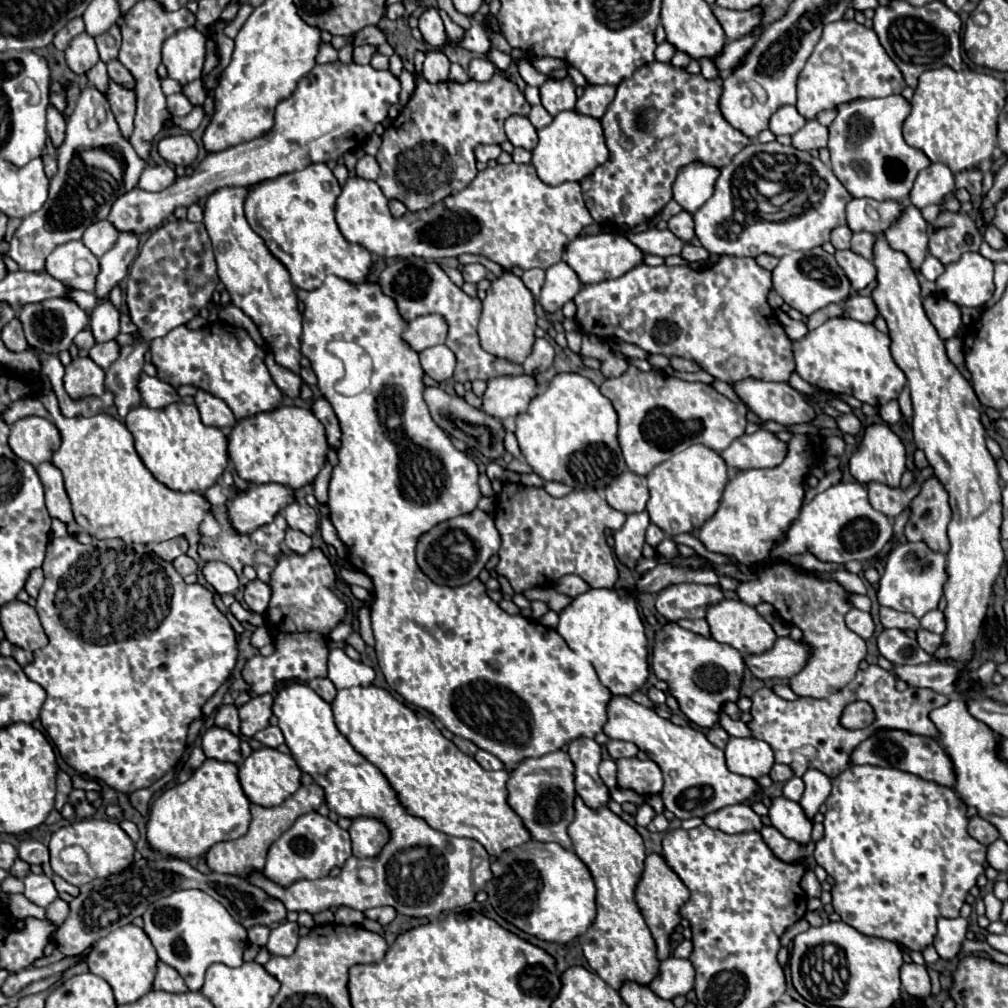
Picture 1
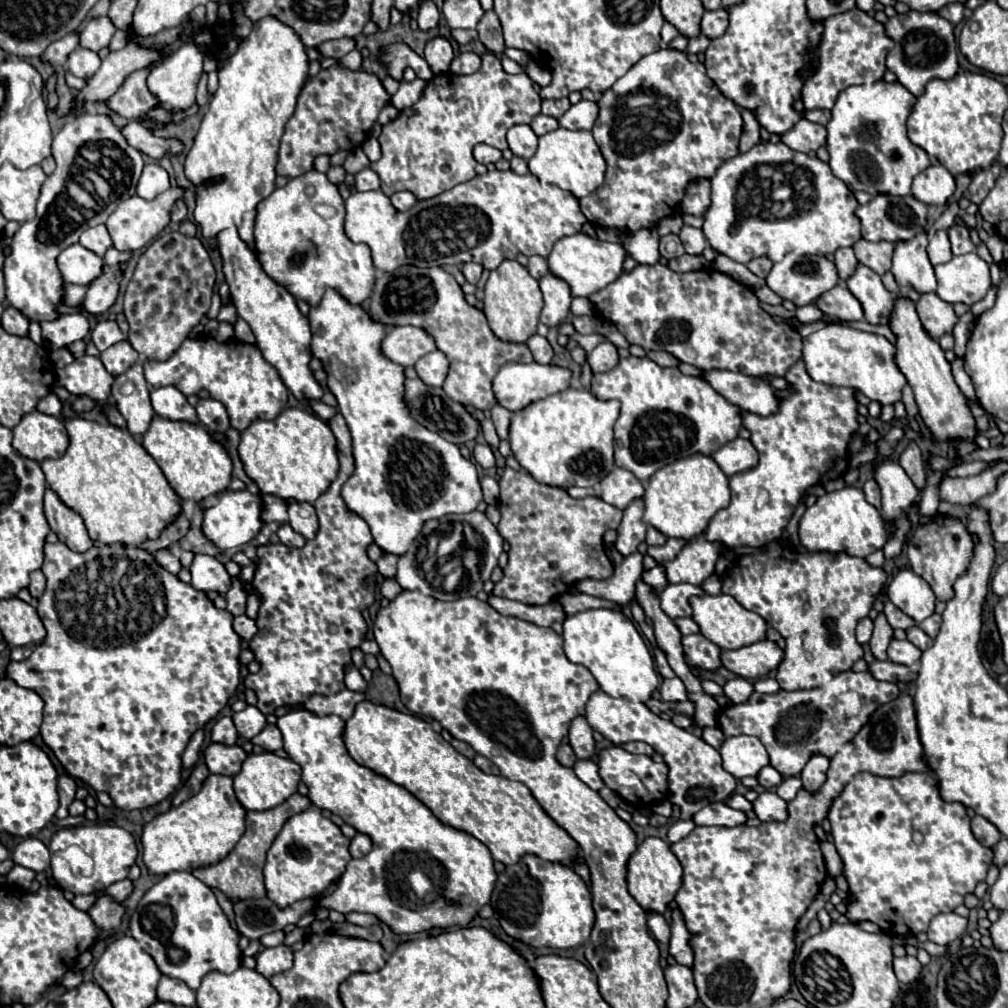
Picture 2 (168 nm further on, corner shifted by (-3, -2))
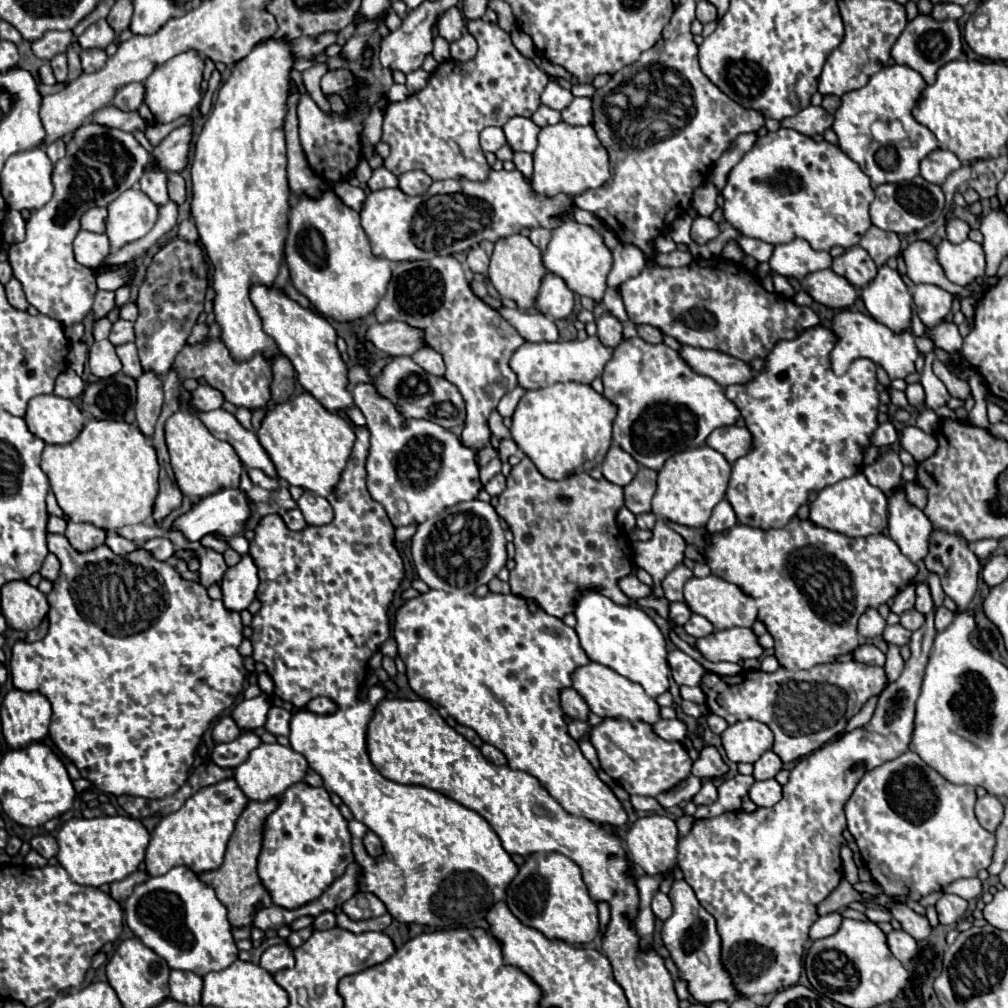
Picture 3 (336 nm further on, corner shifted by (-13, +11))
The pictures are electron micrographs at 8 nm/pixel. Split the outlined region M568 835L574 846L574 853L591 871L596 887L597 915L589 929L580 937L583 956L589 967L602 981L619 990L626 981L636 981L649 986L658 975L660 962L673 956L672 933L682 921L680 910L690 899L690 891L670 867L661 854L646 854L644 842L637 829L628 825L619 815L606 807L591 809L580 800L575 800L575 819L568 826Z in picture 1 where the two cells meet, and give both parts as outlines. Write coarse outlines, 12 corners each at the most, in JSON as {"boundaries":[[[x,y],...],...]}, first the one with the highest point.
{"boundaries":[[[575,800],[574,853],[597,915],[584,958],[619,990],[660,962],[635,898],[647,857],[635,827]],[[661,854],[647,855],[636,904],[656,942],[673,956],[672,933],[690,891]]]}

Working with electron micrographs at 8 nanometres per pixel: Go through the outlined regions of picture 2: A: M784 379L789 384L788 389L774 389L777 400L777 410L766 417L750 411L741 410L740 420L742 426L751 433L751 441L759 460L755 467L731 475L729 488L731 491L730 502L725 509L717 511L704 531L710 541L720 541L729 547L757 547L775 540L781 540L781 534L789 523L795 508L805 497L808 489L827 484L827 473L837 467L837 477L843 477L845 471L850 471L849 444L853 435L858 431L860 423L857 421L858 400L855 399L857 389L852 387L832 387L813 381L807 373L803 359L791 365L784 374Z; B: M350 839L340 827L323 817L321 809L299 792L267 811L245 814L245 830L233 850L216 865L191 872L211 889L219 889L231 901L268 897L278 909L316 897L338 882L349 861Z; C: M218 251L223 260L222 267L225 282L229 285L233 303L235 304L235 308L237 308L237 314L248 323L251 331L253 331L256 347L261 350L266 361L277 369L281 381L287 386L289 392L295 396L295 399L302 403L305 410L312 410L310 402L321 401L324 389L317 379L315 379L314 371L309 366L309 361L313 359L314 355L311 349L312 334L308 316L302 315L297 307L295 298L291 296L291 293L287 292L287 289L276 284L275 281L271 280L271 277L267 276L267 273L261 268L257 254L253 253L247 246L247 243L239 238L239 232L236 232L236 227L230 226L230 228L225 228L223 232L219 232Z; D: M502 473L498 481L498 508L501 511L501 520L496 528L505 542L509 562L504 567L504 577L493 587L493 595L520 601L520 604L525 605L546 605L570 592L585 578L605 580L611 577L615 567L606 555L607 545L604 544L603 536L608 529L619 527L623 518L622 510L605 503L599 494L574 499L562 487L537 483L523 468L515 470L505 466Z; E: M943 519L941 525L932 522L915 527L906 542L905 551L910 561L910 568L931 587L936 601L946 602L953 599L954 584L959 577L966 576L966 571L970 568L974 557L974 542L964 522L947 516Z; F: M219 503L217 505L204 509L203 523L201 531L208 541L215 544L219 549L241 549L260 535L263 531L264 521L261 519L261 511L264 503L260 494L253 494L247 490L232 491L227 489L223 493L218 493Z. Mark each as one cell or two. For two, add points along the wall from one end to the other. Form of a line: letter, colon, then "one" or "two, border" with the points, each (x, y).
A: one
B: two, border (312, 804), (293, 814), (282, 825), (266, 850), (262, 867), (262, 883), (266, 895)
C: one
D: one
E: one
F: one

